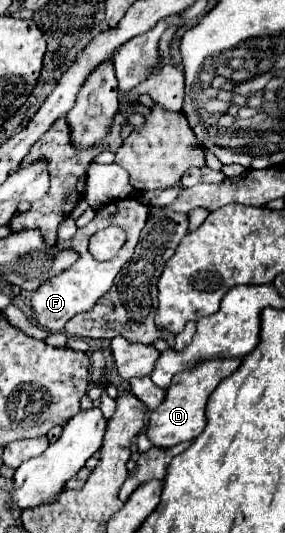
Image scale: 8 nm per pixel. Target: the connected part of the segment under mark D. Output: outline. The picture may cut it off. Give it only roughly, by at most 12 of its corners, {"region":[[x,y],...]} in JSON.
{"region":[[241,358],[203,360],[173,376],[149,416],[153,446],[195,440],[205,408]]}

